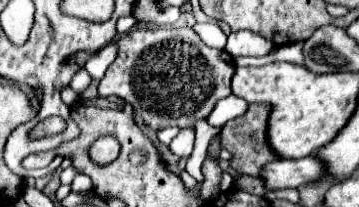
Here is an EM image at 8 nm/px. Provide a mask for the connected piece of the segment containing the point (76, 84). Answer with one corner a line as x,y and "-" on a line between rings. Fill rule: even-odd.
81,68
73,78
71,78
71,88
77,92
77,94
81,94
87,86
89,86
89,82
91,82
91,76
87,74
87,70
85,68

